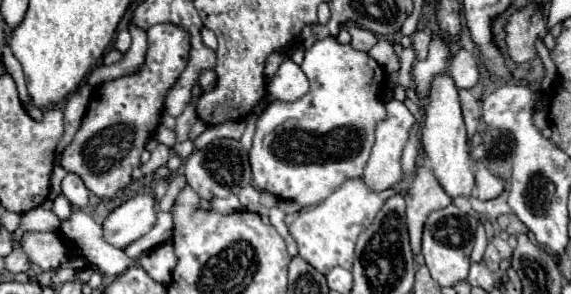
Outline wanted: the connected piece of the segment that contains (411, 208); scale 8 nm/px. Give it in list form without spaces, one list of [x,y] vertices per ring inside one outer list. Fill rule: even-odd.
[[[424,166],[424,168],[418,168],[418,174],[408,186],[404,200],[406,200],[406,218],[408,218],[406,224],[408,224],[408,234],[410,234],[410,246],[412,246],[414,256],[418,256],[422,228],[424,228],[426,218],[430,216],[430,212],[452,204],[452,198],[442,190],[432,170]]]

